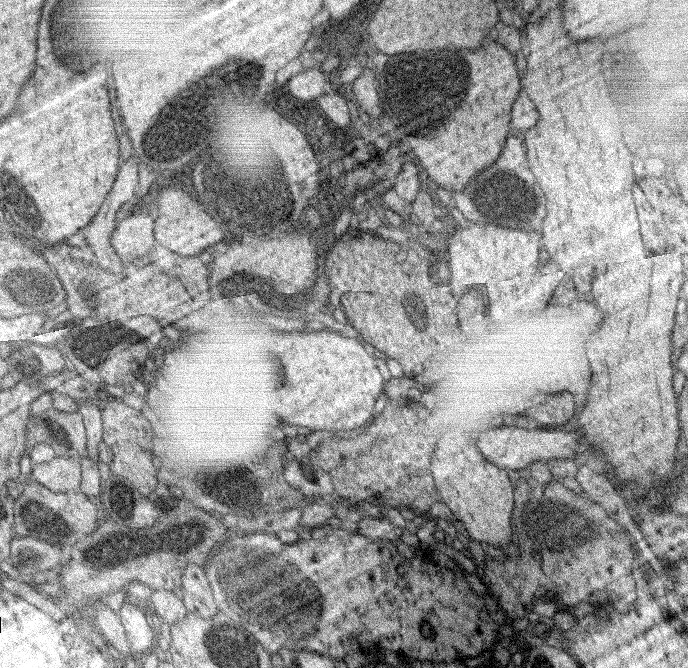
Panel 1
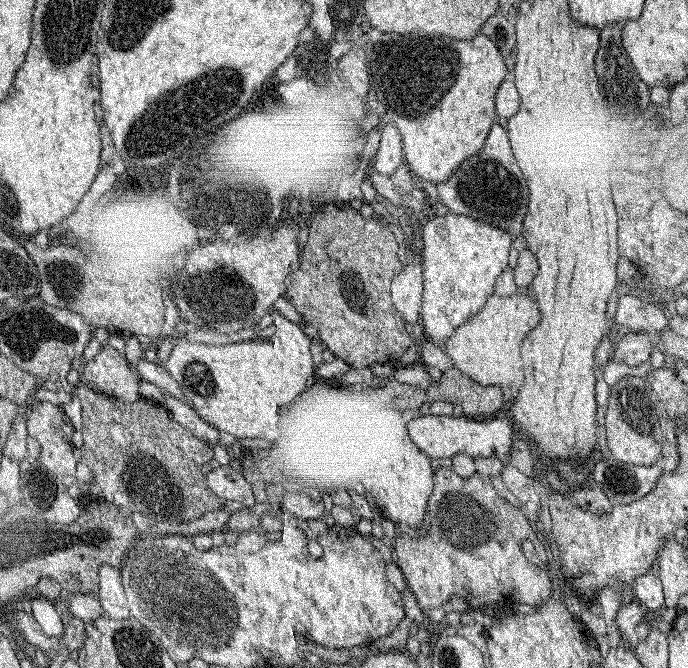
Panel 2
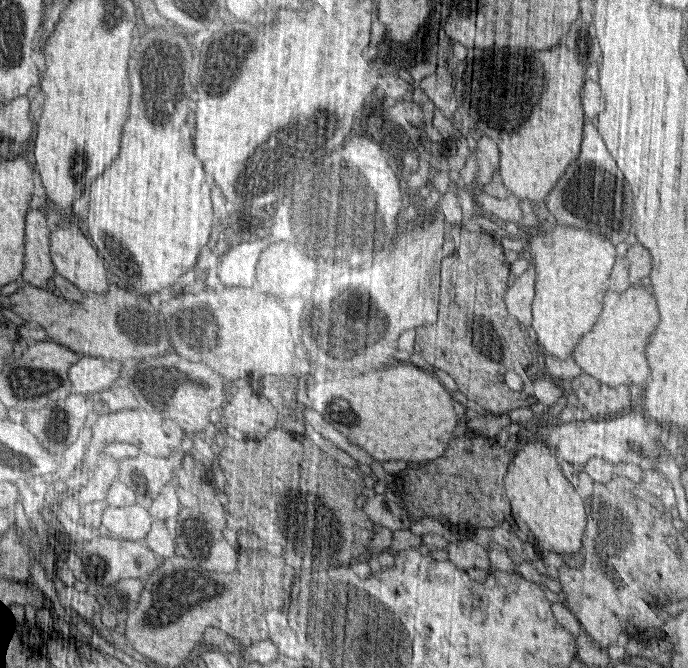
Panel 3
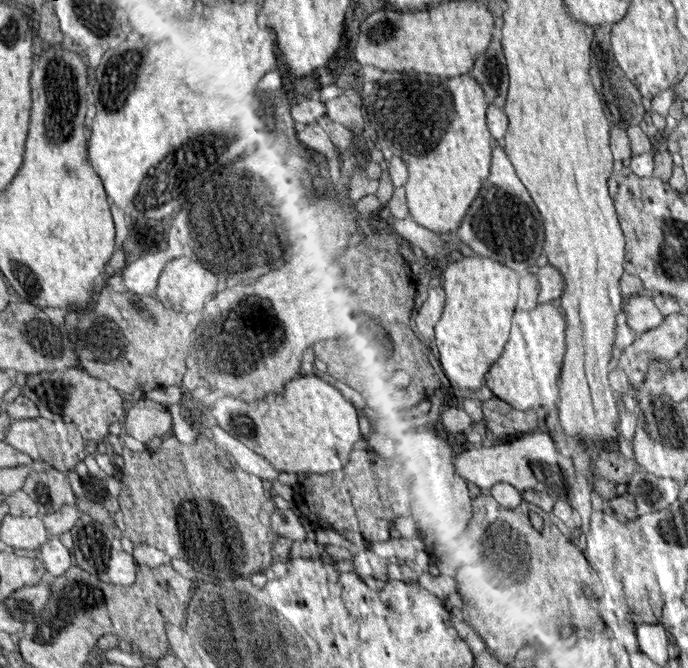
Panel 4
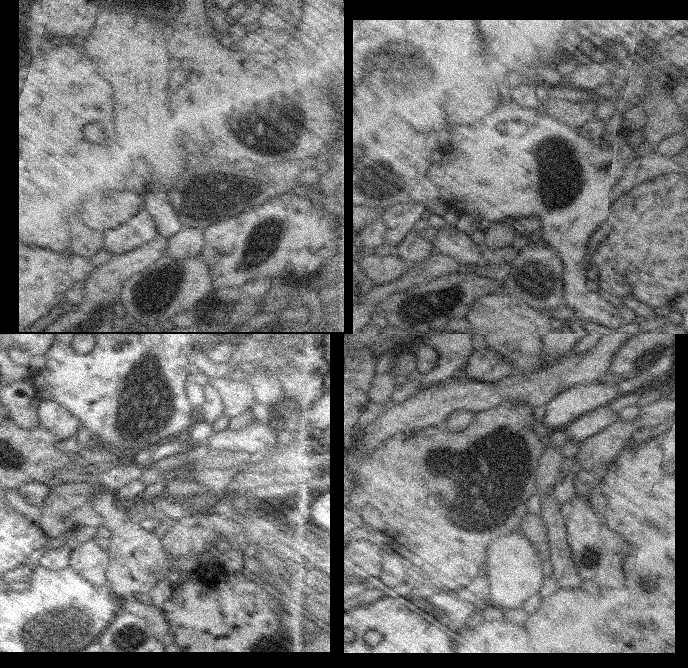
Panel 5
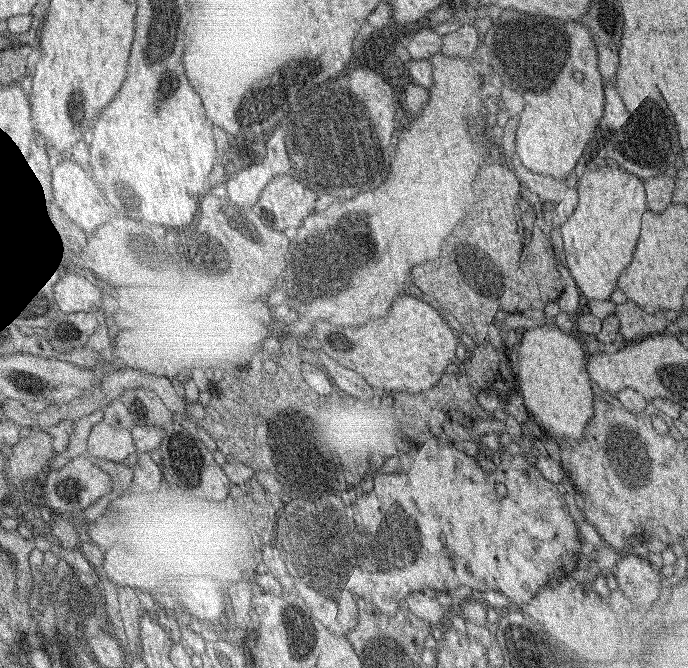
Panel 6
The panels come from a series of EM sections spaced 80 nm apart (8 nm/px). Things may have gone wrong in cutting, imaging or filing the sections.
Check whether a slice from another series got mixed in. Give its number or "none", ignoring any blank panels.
5

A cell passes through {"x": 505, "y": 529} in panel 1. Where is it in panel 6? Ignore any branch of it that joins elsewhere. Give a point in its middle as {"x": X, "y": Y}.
{"x": 556, "y": 385}

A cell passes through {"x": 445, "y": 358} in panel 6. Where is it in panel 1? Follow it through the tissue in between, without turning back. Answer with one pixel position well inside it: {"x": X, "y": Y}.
{"x": 317, "y": 381}

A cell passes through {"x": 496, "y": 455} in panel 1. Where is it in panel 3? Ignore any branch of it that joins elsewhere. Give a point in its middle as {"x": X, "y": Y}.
{"x": 625, "y": 440}

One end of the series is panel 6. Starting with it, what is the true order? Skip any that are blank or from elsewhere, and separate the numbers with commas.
6, 4, 3, 2, 1

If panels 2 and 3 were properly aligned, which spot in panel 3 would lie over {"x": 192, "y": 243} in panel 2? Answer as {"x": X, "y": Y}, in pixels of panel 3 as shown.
{"x": 311, "y": 274}

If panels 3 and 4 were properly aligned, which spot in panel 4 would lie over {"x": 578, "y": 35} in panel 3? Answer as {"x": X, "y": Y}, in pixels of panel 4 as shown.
{"x": 483, "y": 58}

